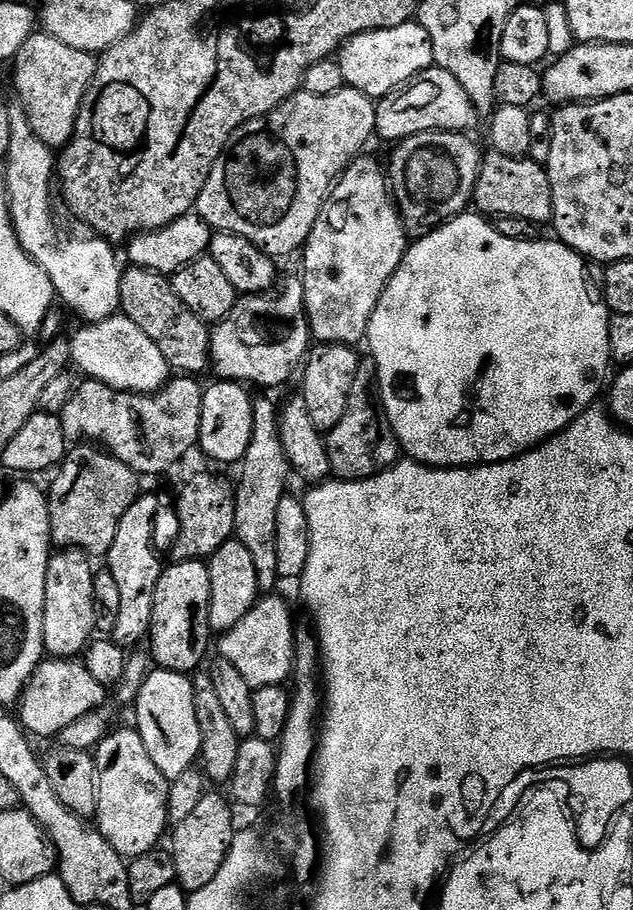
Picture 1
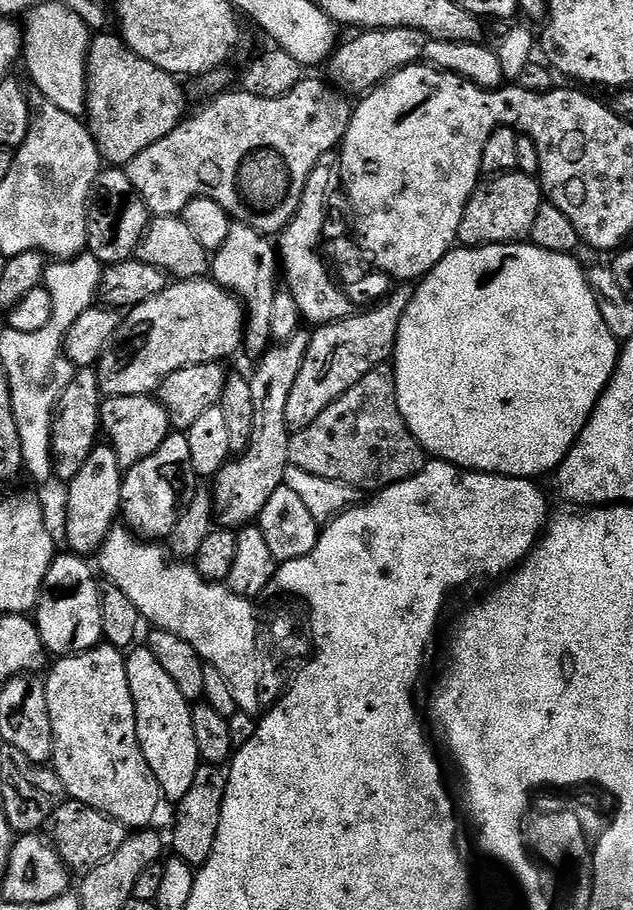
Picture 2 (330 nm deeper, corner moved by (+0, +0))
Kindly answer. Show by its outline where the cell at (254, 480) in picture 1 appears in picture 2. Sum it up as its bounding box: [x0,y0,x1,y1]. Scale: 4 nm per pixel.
[210,223,278,354]

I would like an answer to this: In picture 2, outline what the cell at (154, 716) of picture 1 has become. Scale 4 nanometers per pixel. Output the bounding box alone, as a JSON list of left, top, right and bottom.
[127,646,201,802]

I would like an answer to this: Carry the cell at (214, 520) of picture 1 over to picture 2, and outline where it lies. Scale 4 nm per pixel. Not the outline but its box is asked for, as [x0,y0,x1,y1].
[211,330,312,530]

